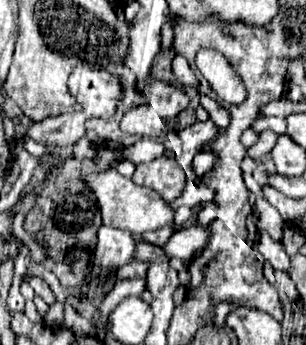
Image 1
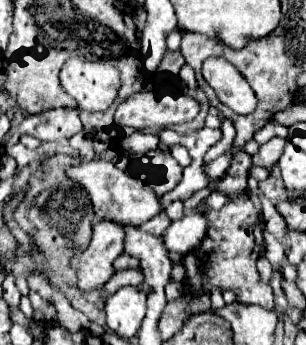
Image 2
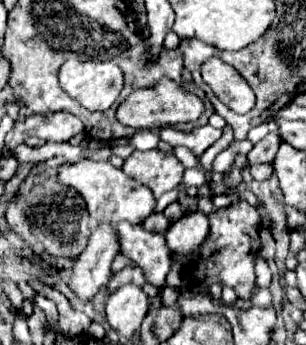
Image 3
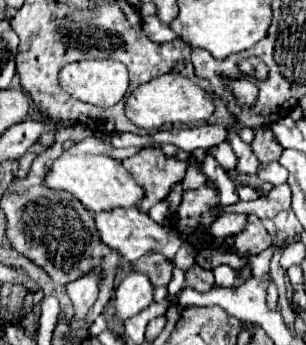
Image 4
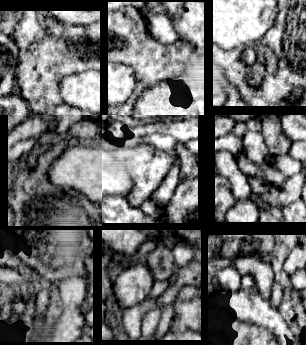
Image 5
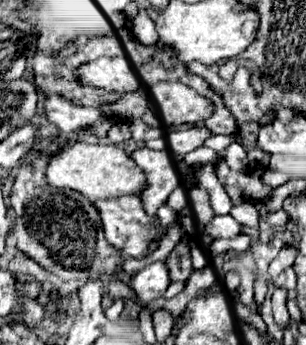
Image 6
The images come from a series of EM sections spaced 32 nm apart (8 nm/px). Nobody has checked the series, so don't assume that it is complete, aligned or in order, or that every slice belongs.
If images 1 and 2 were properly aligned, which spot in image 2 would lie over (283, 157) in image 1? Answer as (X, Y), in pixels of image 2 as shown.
(289, 165)

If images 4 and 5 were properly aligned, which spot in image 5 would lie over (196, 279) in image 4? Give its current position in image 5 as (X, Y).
(193, 273)

